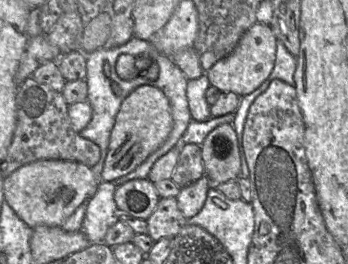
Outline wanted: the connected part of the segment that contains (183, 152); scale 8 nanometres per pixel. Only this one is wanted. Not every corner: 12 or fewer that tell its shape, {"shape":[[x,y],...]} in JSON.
{"shape":[[181,144],[171,179],[185,187],[205,175],[201,145]]}

